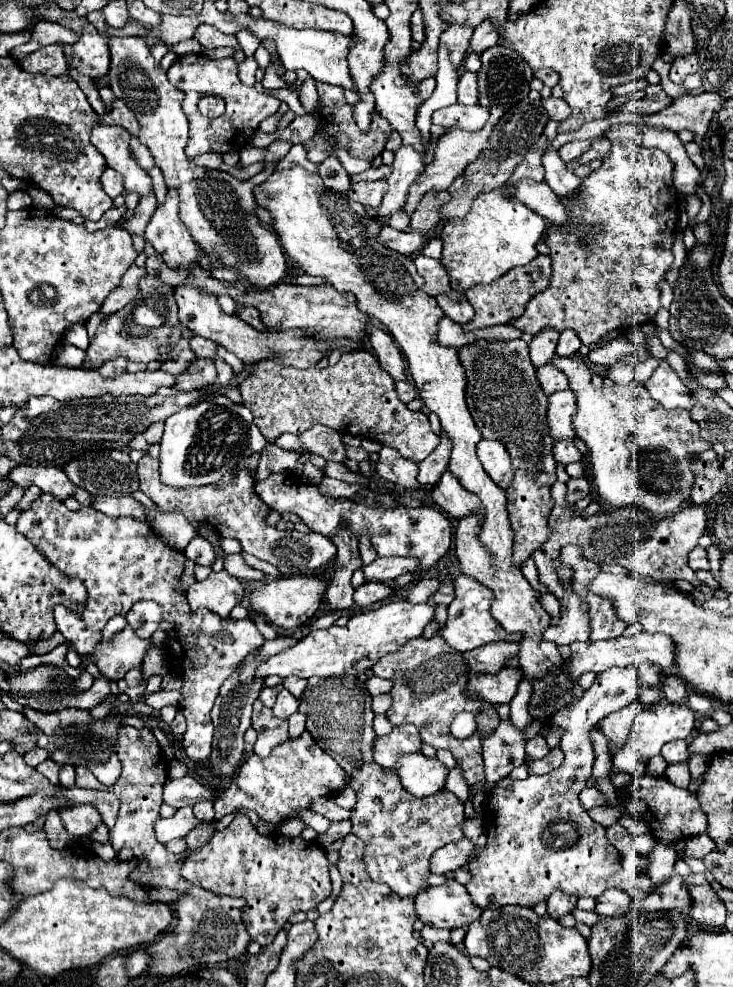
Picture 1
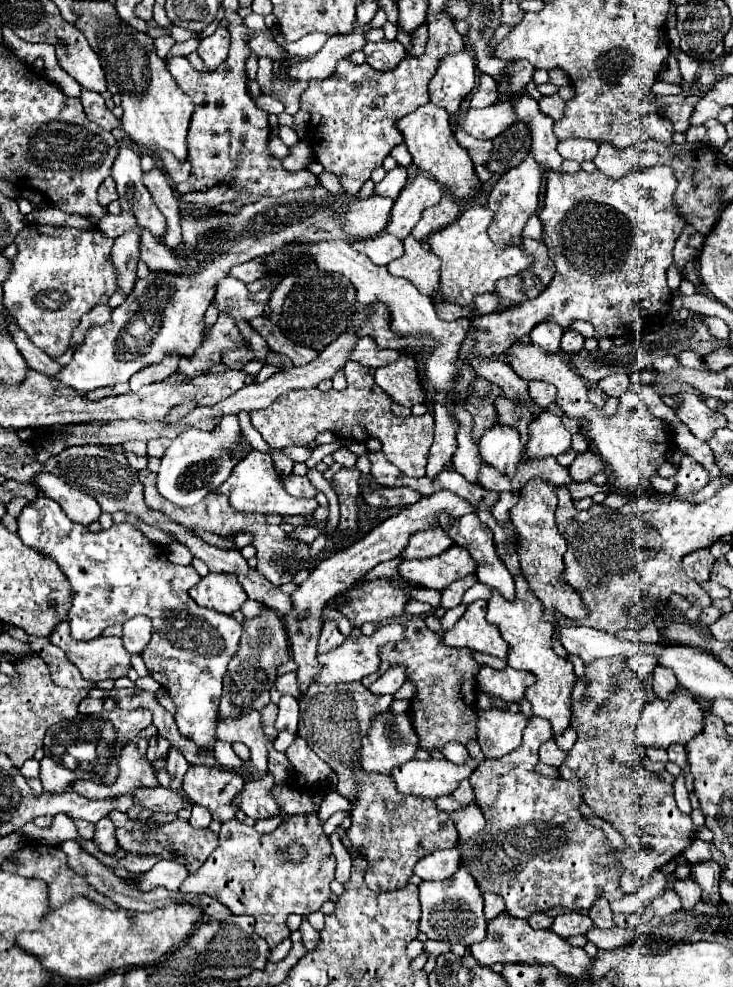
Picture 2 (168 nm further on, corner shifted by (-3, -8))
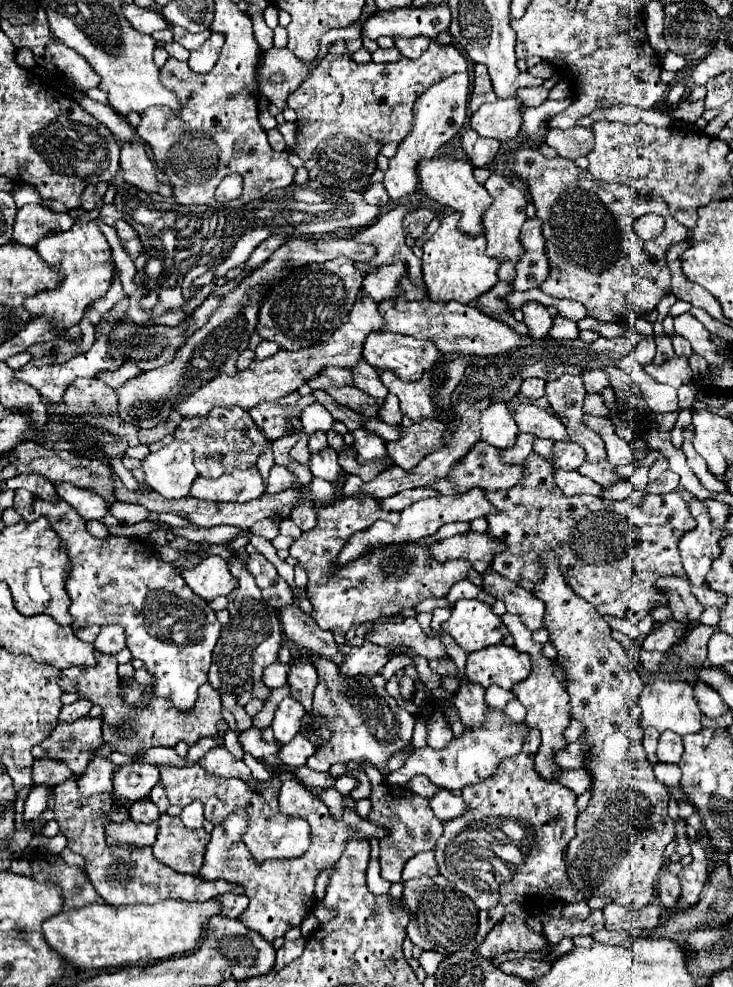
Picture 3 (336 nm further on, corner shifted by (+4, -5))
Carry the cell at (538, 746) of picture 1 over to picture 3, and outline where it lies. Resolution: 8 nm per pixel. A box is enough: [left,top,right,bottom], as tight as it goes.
[554,741,584,769]

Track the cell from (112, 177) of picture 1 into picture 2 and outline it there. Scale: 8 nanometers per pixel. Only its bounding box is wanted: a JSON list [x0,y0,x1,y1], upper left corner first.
[97,176,119,206]

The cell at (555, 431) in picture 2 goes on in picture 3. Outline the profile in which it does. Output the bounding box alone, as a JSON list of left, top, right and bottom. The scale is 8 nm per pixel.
[500,433,536,463]

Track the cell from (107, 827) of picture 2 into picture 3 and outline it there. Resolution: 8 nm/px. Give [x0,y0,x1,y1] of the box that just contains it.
[106,819,156,847]

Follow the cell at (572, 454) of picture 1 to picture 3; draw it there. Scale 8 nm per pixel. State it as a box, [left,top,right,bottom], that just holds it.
[576,461,620,487]

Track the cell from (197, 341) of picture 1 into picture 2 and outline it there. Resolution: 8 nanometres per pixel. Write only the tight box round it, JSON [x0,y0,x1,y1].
[223,348,253,370]

